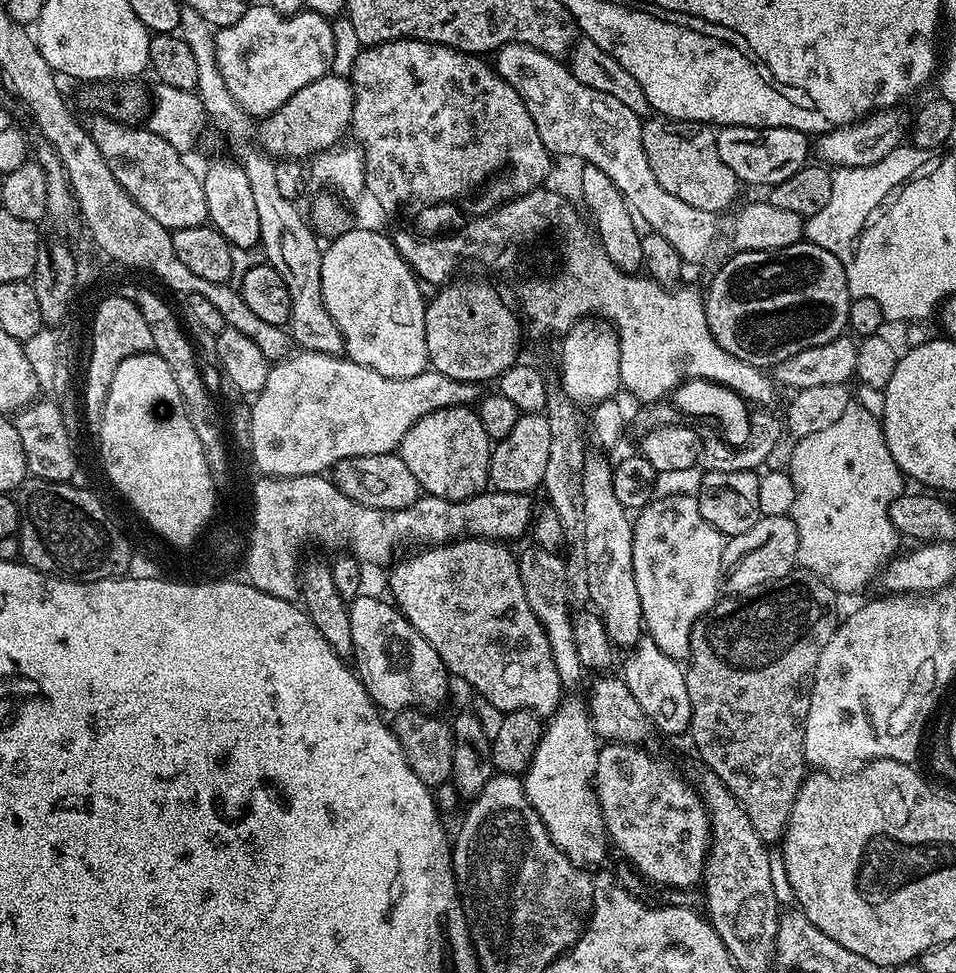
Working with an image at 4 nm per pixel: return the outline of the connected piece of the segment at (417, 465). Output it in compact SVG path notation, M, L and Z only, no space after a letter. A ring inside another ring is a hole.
M471 407L443 408L426 414L402 438L398 453L414 474L421 489L429 496L447 500L465 500L477 496L489 487L488 467L493 441L489 440L482 422L478 422Z

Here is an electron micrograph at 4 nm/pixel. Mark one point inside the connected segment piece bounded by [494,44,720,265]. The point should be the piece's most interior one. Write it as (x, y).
(573, 120)

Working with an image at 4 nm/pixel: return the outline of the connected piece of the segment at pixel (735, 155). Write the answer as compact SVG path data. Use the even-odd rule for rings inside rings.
M724 126L716 132L718 155L722 162L734 170L737 181L744 184L764 184L771 186L786 182L804 165L809 163L810 136L807 132L789 128L755 128L754 126ZM809 140L809 144L808 144Z

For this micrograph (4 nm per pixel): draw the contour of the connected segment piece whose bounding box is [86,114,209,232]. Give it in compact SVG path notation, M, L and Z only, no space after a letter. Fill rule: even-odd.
M96 114L91 119L86 127L110 173L129 198L151 218L172 232L209 223L203 179L184 165L185 157L174 150L166 138L158 138L158 134L154 134L147 126L121 124L111 116Z

